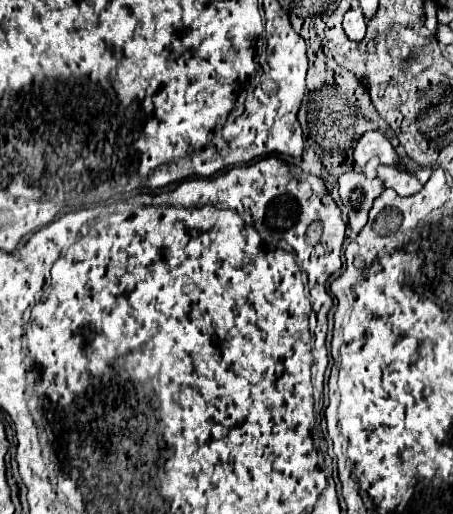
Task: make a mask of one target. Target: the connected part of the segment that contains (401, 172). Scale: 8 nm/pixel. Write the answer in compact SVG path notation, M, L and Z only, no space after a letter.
M379 165L377 177L383 181L385 187L391 187L399 195L405 195L405 197L417 193L423 187L421 181L413 173L407 173L405 169L399 169L399 167L393 167L393 165Z

